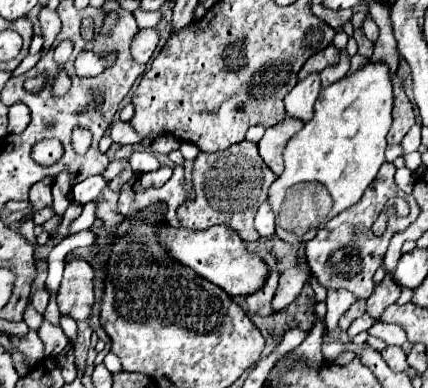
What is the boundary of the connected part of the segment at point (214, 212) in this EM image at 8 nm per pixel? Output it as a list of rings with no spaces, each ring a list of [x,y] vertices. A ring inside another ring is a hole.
[[[241,142],[225,152],[215,154],[199,154],[193,166],[193,188],[195,200],[193,204],[185,204],[177,210],[183,228],[205,230],[215,224],[233,226],[245,242],[259,240],[257,230],[253,228],[253,218],[257,208],[267,200],[267,190],[277,176],[267,168],[267,164],[257,154],[257,144]]]

